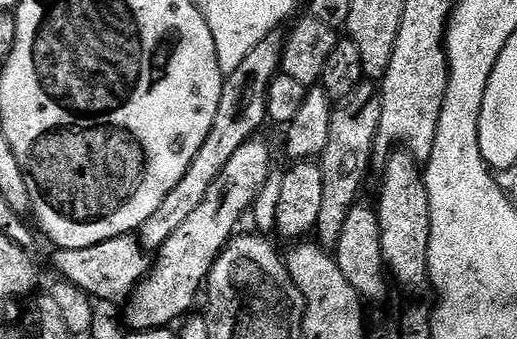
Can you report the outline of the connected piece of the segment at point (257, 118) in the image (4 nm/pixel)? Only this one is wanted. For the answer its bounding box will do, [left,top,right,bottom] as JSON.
[137,33,284,249]

